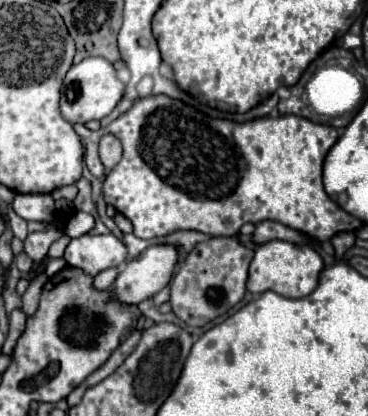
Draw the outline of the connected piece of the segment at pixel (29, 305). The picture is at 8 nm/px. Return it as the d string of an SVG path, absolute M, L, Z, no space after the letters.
M40 274L36 278L32 278L28 290L24 292L22 296L22 310L26 316L34 316L34 312L38 310L38 300L40 300L40 292L42 292L42 286L46 282L46 276Z

